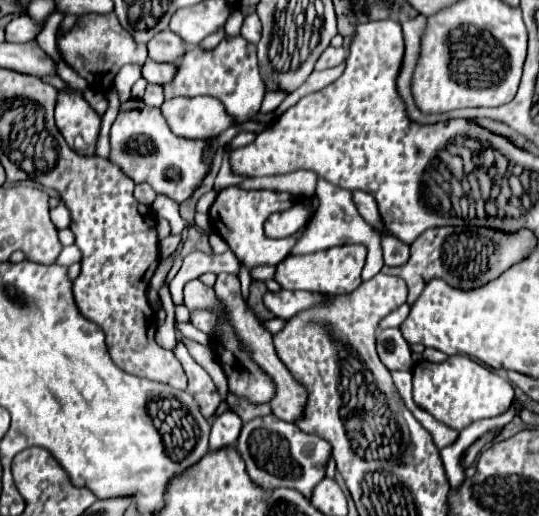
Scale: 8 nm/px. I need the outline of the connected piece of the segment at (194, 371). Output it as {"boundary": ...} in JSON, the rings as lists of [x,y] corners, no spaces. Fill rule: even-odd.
{"boundary":[[[177,344],[177,348],[173,352],[179,358],[179,362],[183,364],[183,370],[189,378],[189,388],[187,390],[193,394],[195,402],[199,404],[201,414],[205,418],[213,418],[219,404],[221,404],[221,394],[217,394],[217,388],[215,388],[211,376],[189,356],[189,352],[183,344]]]}

